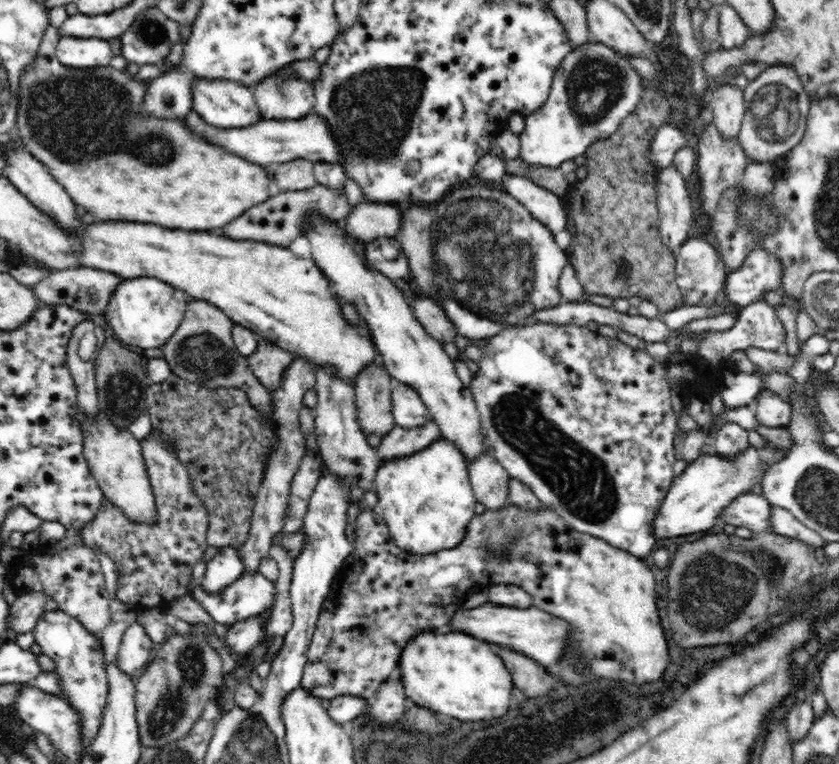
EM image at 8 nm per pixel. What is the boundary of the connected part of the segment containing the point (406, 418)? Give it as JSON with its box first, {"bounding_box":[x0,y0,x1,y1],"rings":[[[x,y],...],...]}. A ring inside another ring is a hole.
{"bounding_box":[391,383,431,428],"rings":[[[394,383],[391,393],[393,420],[403,428],[420,428],[431,419],[429,410],[414,388],[404,383]]]}

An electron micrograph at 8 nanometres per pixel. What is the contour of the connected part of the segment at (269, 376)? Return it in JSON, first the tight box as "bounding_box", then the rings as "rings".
{"bounding_box":[247,339,293,392],"rings":[[[259,339],[256,350],[247,359],[255,377],[272,392],[280,386],[282,375],[293,356],[272,341]]]}

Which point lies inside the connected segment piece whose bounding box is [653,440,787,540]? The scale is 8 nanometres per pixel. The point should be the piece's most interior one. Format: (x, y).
(697, 497)

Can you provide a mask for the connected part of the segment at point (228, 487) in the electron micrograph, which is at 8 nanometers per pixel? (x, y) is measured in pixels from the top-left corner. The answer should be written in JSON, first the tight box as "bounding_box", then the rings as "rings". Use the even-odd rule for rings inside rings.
{"bounding_box":[145,373,275,550],"rings":[[[171,373],[171,375],[160,384],[152,383],[150,386],[147,386],[146,396],[145,396],[146,411],[150,414],[150,419],[152,421],[152,429],[161,432],[161,442],[164,442],[164,445],[168,447],[173,447],[173,444],[176,443],[176,449],[178,449],[177,458],[185,464],[188,468],[190,474],[190,481],[194,485],[194,491],[198,494],[198,498],[204,501],[204,507],[209,514],[209,530],[206,530],[206,539],[210,545],[210,550],[214,550],[216,547],[225,547],[230,545],[230,547],[238,548],[240,545],[246,542],[248,535],[250,535],[251,530],[251,518],[254,514],[254,507],[256,504],[256,495],[261,485],[262,477],[264,476],[264,470],[266,470],[266,460],[267,456],[270,454],[270,448],[272,444],[275,443],[275,436],[272,435],[270,430],[266,430],[264,426],[267,424],[260,419],[260,414],[256,409],[251,405],[248,399],[248,395],[244,390],[239,390],[238,388],[218,388],[218,390],[211,390],[210,388],[199,385],[198,383],[188,382],[178,375]]]}

